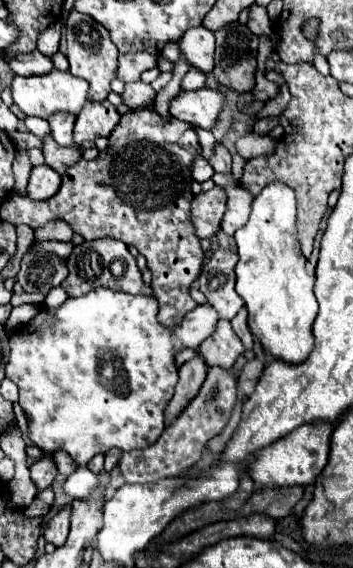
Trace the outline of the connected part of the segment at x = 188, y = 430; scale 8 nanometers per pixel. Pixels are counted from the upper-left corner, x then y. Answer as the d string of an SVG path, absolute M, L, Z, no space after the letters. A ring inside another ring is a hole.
M210 368L198 396L186 406L186 410L176 418L176 422L164 430L164 434L158 438L156 444L152 444L150 448L132 450L132 452L122 454L120 470L122 470L124 480L130 484L158 482L164 478L176 478L184 470L194 466L200 460L200 454L204 446L208 444L208 440L220 434L222 428L226 426L230 412L234 408L234 402L236 402L236 392L238 392L236 380L232 372ZM144 462L146 466L150 466L150 472L144 472Z

